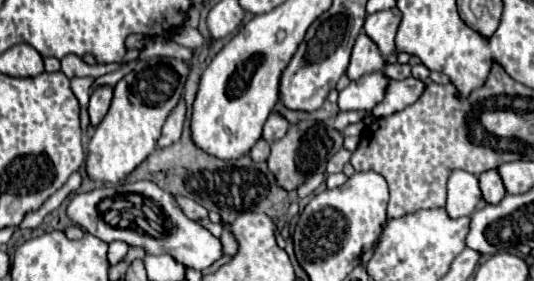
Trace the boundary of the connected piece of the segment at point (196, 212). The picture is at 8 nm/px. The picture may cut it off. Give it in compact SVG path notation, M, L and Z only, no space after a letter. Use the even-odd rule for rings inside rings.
M176 197L176 201L178 201L178 205L182 207L182 211L186 213L188 219L200 221L200 219L206 219L206 217L208 217L208 211L206 211L202 205L198 205L196 201L186 199L186 197Z

